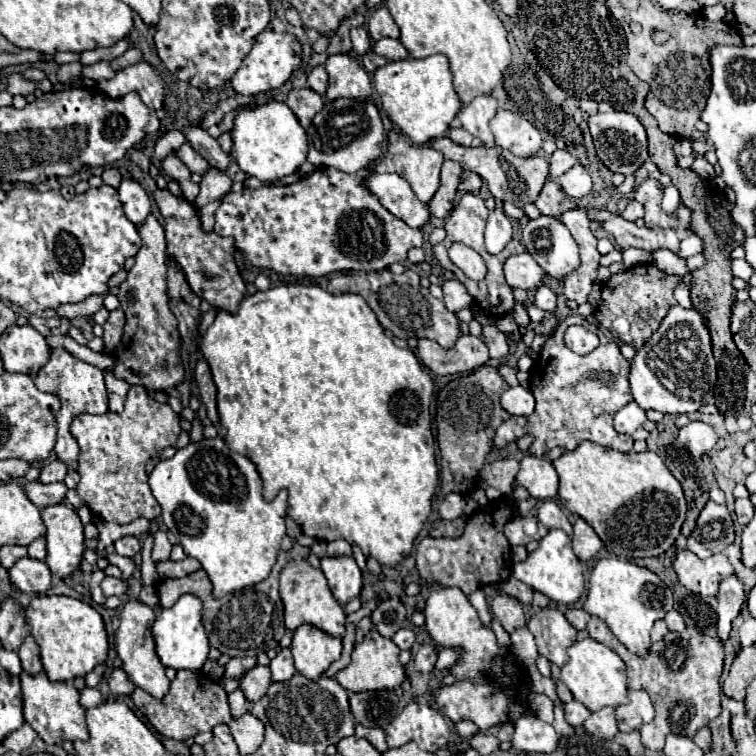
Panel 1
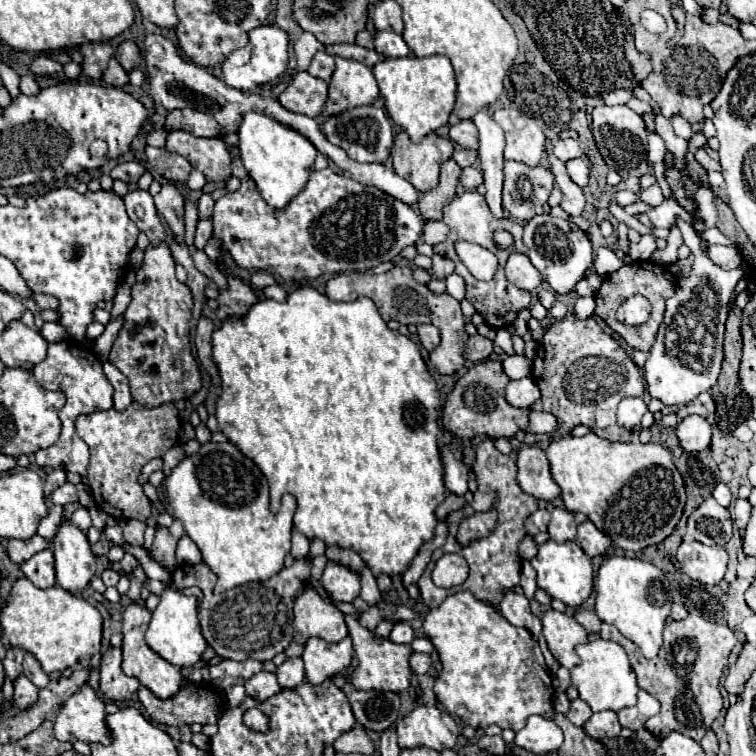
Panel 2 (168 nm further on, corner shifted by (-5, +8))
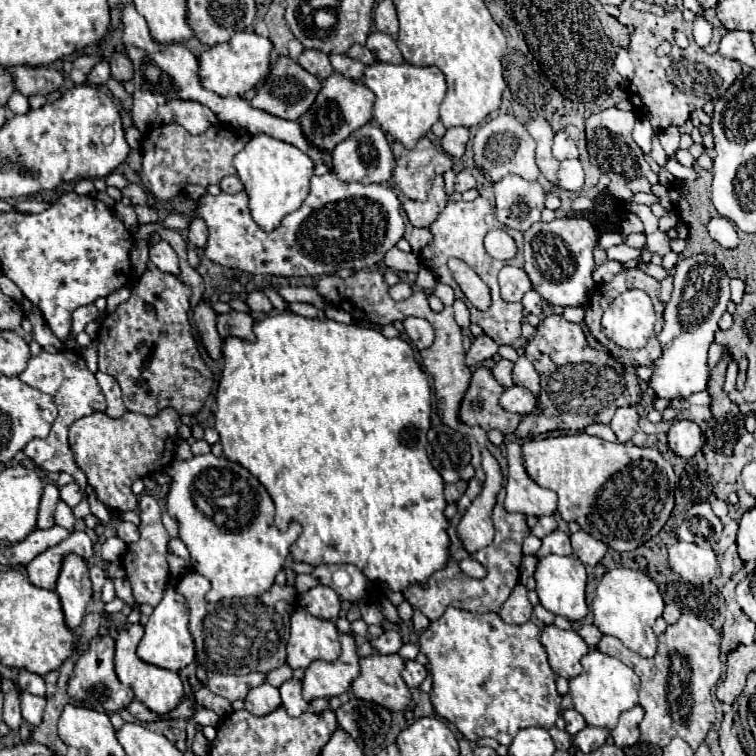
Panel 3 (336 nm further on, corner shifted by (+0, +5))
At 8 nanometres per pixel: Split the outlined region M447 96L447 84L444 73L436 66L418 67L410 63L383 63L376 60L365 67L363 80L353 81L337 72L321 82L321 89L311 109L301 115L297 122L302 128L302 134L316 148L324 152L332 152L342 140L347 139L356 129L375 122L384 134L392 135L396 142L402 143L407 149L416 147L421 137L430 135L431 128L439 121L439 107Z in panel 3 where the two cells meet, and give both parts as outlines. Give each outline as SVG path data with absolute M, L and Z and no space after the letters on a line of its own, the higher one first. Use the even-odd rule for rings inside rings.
M376 60L365 67L362 81L376 95L373 120L384 134L392 135L396 142L402 143L407 149L416 147L421 137L430 135L431 128L439 121L439 107L447 96L446 79L438 67Z
M337 72L321 82L321 89L311 109L301 115L297 122L302 134L316 148L324 152L332 152L342 140L347 139L356 129L373 122L373 107L376 95L363 81L353 81Z

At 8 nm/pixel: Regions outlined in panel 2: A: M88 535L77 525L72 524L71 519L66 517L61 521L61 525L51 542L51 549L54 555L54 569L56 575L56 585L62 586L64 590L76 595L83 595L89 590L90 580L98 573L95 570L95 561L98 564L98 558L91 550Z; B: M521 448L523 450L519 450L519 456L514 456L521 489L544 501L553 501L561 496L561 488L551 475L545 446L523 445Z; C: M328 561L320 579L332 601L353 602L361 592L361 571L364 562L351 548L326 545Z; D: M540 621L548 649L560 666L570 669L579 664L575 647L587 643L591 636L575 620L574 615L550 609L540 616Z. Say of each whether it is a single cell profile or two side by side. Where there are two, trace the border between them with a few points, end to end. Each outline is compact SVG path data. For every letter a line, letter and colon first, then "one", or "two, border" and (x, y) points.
A: one
B: one
C: two, border (328, 560), (332, 559), (347, 565), (360, 573)
D: one

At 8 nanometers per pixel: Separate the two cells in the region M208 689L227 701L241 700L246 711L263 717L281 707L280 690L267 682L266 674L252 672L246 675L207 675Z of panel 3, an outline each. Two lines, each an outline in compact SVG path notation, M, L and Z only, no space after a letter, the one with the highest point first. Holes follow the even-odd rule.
M252 672L246 675L222 675L213 673L207 675L208 689L227 701L232 702L241 700L245 701L250 689L259 687L259 684L267 682L266 674Z
M268 682L261 683L259 687L250 689L243 703L246 711L256 715L256 717L263 717L281 707L280 690Z

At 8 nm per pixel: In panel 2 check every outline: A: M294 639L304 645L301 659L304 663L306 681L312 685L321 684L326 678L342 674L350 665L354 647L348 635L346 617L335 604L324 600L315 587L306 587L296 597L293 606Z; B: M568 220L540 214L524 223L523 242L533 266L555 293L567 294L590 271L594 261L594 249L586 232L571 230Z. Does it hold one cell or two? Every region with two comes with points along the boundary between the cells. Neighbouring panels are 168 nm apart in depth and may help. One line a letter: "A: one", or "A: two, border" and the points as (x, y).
A: two, border (347, 634), (337, 642), (311, 636), (304, 642), (304, 645)
B: one

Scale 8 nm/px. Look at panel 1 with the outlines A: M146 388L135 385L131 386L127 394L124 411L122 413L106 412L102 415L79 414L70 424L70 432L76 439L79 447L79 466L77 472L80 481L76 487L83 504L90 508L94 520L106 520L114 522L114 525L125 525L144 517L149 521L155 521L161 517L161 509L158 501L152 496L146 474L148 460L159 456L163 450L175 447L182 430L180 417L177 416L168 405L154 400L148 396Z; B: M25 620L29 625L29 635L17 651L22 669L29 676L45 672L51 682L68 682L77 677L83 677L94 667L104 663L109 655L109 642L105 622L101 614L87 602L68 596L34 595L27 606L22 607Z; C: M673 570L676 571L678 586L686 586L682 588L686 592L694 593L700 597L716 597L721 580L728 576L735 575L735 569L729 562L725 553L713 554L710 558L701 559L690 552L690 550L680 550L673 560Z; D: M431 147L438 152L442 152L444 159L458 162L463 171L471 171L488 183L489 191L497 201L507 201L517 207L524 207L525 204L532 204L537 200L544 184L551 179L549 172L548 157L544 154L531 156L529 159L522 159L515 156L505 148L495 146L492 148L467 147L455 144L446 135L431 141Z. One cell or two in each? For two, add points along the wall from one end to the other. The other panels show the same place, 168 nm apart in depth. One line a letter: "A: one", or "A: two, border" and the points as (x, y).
A: one
B: two, border (29, 635), (37, 645), (43, 670)
C: one
D: one

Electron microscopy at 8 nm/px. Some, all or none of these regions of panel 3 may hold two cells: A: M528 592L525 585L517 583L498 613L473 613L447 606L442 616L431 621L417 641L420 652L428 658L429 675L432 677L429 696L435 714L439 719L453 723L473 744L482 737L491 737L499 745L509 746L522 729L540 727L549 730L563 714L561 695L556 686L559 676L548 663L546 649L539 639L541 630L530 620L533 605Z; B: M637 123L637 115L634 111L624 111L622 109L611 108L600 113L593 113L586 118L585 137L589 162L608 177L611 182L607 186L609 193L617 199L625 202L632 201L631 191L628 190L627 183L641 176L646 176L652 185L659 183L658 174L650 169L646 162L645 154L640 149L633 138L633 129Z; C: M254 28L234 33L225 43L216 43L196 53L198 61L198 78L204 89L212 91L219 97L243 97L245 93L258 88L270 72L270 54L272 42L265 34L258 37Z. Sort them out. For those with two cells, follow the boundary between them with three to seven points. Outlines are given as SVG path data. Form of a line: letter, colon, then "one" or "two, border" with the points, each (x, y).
A: two, border (497, 613), (509, 624), (522, 624), (529, 620)
B: one
C: one

